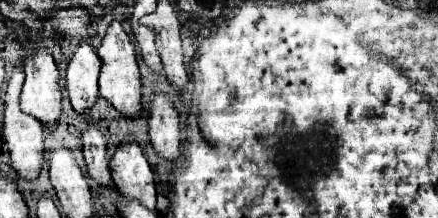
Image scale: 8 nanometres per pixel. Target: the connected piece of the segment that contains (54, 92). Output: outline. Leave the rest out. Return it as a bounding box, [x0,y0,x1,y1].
[21,43,61,125]

